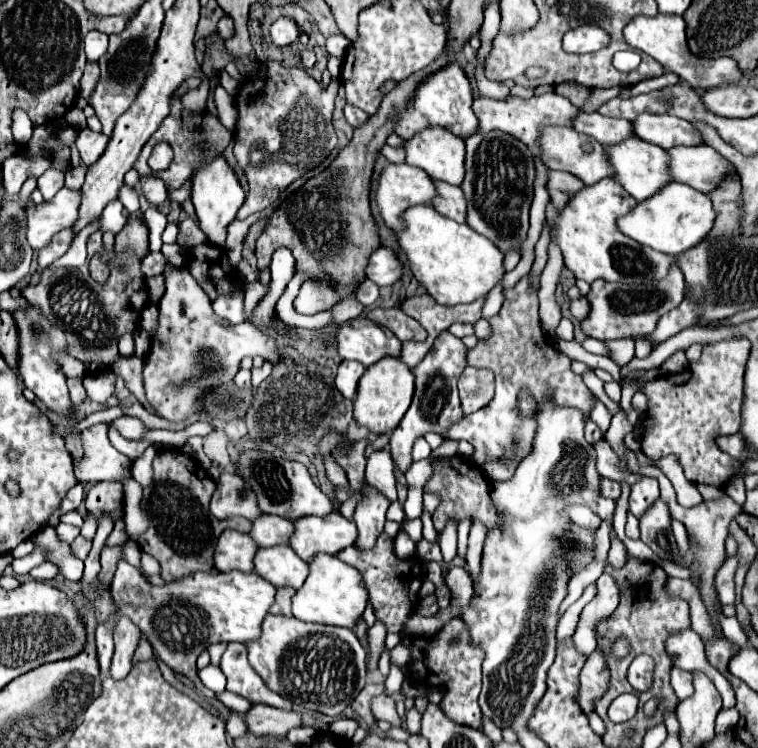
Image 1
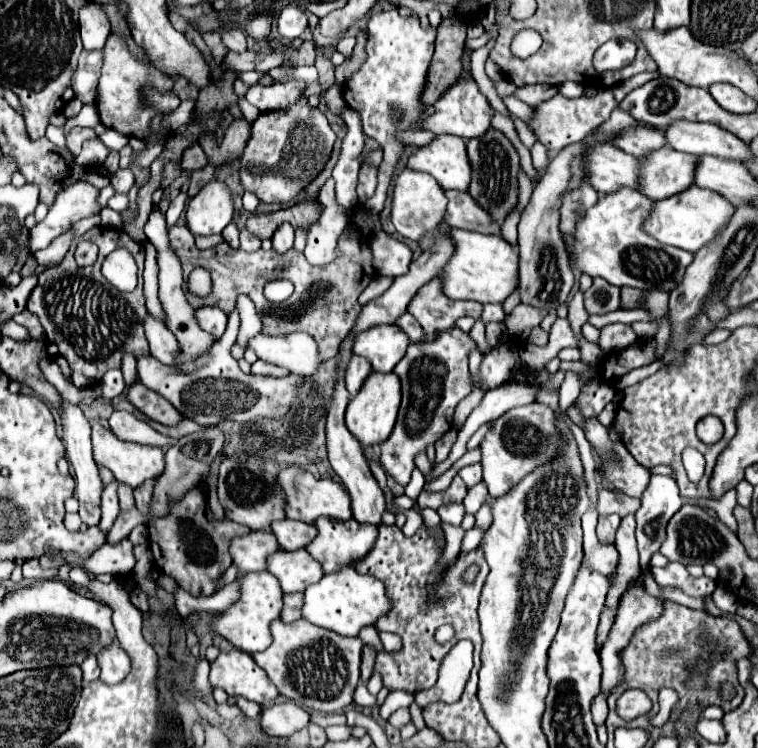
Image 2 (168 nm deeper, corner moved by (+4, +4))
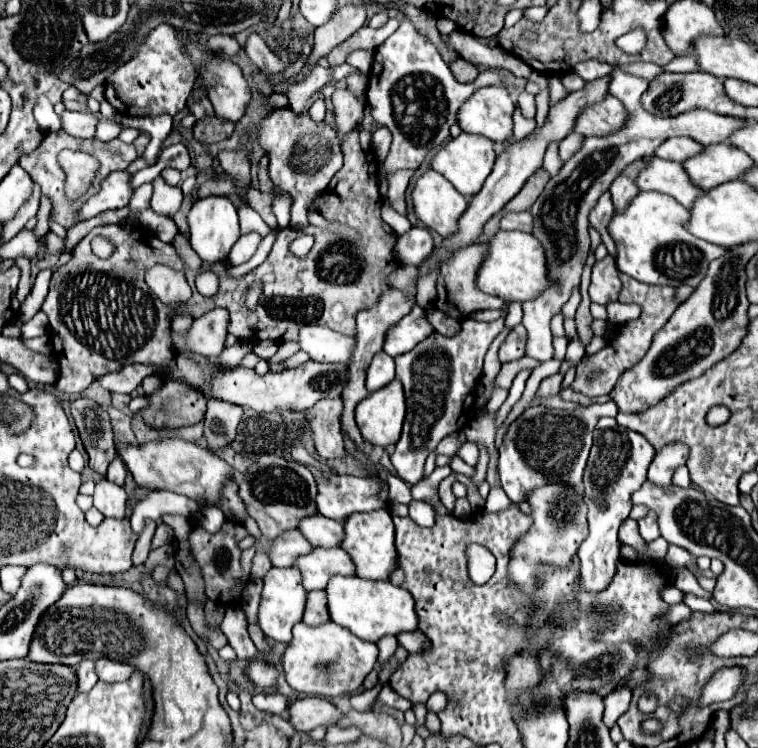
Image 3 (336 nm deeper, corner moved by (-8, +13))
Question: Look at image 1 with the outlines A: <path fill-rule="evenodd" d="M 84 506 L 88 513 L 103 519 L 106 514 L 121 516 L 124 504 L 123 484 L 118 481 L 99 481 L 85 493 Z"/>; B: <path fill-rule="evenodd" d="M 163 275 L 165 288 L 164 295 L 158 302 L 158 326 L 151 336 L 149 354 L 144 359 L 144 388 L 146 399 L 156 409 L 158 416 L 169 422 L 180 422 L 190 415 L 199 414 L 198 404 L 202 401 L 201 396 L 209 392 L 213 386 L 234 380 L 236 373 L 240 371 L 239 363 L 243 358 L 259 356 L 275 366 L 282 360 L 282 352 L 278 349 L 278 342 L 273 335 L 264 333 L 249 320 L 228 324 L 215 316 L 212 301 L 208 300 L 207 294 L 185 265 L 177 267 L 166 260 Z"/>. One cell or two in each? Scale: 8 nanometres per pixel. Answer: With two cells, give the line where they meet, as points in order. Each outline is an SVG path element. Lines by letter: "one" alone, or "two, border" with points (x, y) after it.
A: one
B: one

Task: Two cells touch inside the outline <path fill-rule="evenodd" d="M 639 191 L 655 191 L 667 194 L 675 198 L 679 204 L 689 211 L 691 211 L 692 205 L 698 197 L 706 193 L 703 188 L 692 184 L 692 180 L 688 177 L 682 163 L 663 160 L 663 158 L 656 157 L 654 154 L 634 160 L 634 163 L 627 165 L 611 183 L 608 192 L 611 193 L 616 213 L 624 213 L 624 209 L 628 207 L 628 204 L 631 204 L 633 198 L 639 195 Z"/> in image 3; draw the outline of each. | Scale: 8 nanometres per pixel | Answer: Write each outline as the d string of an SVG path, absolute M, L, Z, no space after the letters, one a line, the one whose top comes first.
M651 154L634 160L634 163L627 165L613 180L608 192L611 193L616 213L624 213L628 204L631 204L633 198L639 195L640 188L636 184L636 177L639 177L639 173L647 167L649 159L654 156Z
M651 157L647 167L636 177L640 191L655 191L675 198L679 204L691 211L692 205L706 190L696 187L680 162Z

